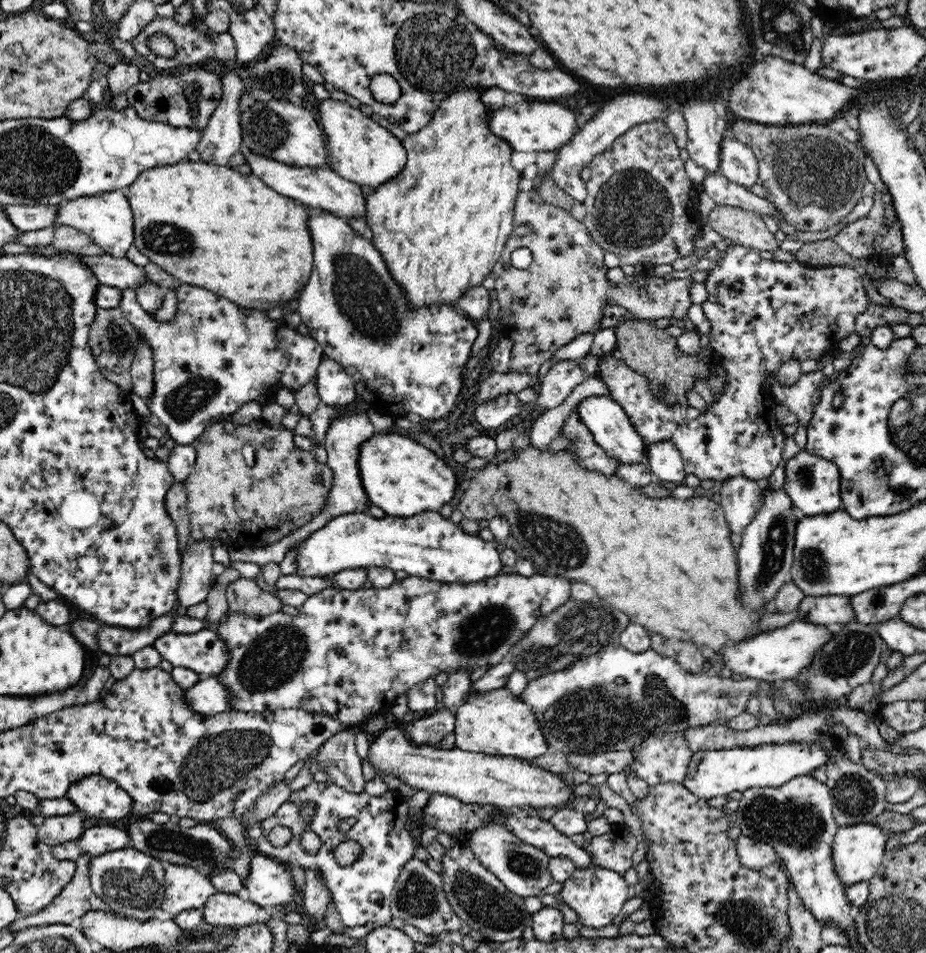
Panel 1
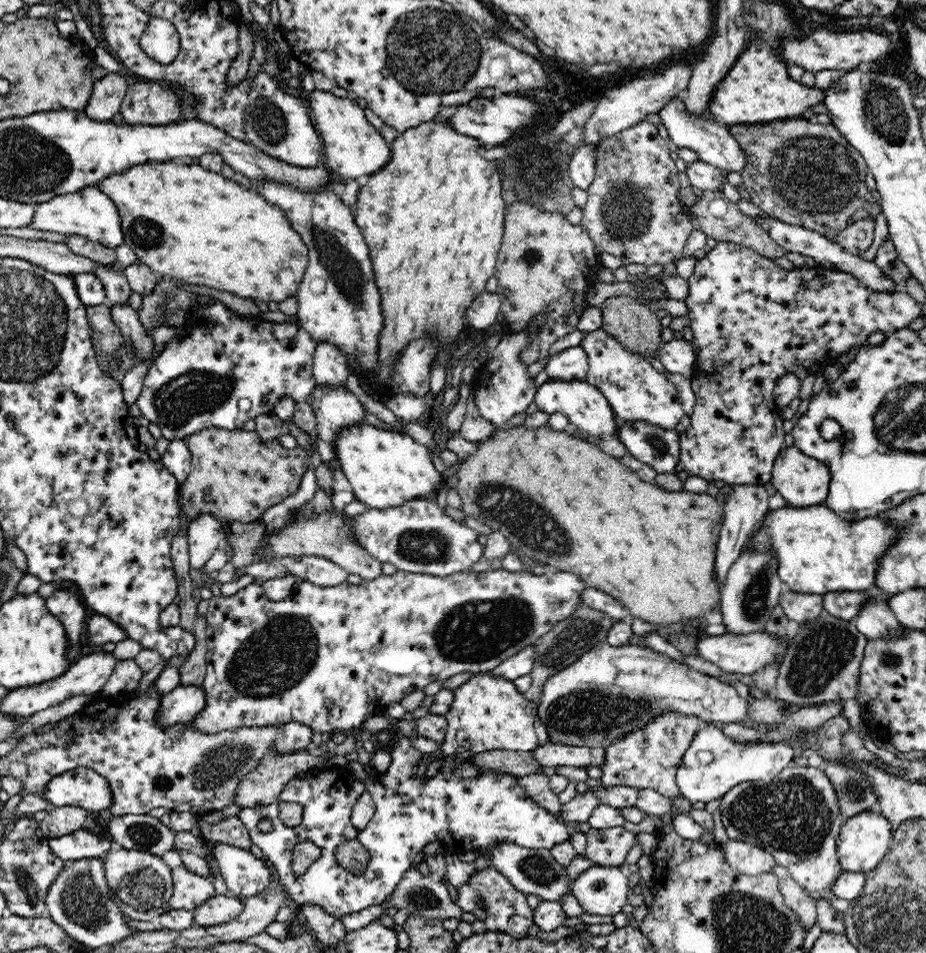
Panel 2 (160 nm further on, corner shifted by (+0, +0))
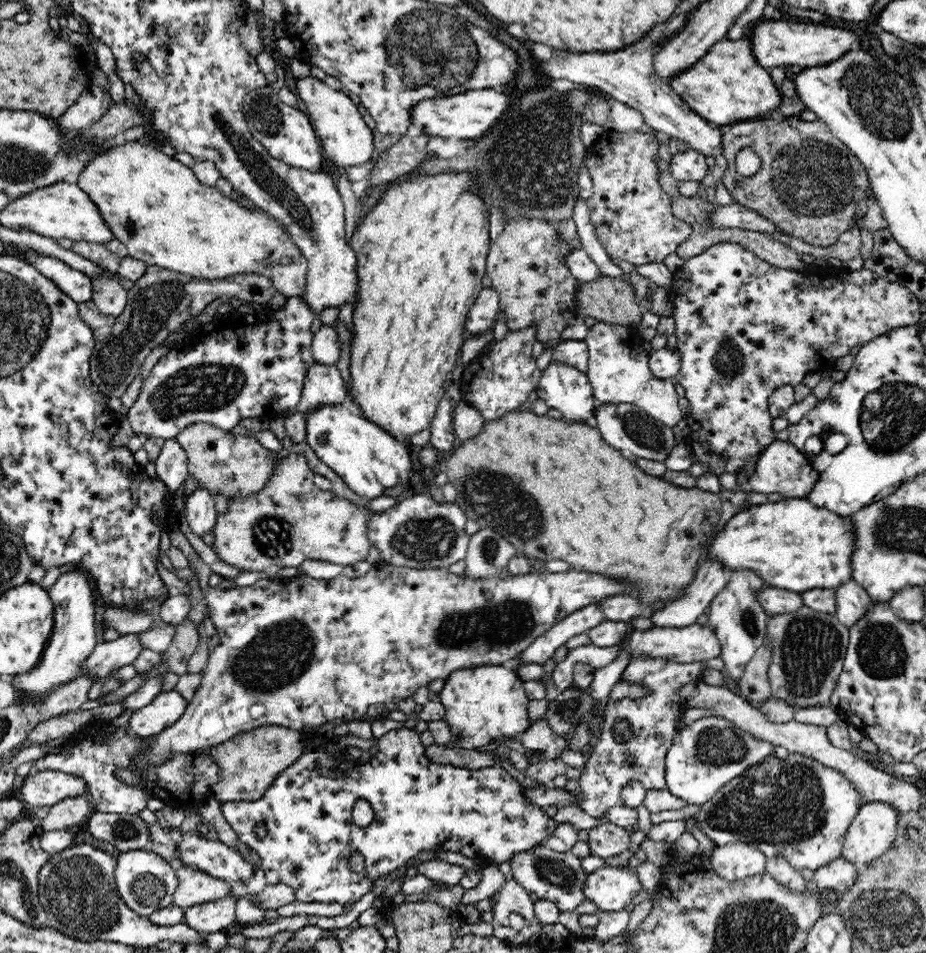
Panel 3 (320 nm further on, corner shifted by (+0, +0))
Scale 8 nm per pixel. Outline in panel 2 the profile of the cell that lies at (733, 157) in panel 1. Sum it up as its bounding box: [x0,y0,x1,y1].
[657,93,746,174]

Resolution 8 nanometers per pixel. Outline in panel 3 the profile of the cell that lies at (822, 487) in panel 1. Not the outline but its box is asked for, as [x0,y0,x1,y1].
[738,438,819,498]

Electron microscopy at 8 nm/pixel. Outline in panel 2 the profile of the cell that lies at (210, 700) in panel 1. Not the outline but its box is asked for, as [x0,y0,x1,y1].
[155,686,206,726]

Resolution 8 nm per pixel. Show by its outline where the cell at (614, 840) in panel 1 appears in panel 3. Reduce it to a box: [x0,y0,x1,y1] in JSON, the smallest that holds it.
[583,822,630,859]

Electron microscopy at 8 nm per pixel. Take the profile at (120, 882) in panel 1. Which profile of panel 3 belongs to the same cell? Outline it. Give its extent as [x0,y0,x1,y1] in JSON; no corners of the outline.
[114,849,178,917]

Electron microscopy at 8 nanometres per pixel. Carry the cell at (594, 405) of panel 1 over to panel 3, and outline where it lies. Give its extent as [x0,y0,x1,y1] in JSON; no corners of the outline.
[536,361,595,424]

